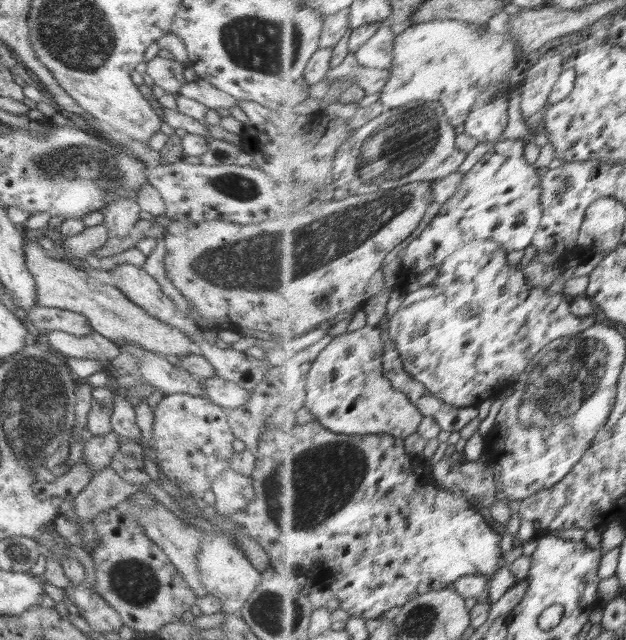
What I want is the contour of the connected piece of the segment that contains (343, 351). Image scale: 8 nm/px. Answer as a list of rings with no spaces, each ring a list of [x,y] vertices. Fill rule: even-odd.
[[[370,325],[355,331],[346,331],[334,337],[333,341],[317,357],[308,359],[307,374],[302,375],[304,378],[301,382],[300,407],[304,416],[318,419],[328,429],[347,435],[391,433],[405,439],[412,433],[419,432],[425,415],[406,392],[396,389],[392,385],[392,380],[387,378],[386,371],[384,371],[382,333],[379,326]]]

